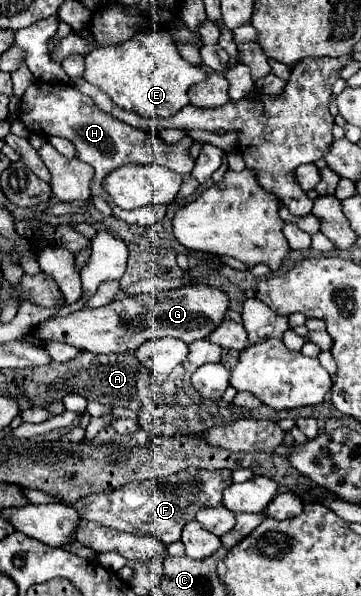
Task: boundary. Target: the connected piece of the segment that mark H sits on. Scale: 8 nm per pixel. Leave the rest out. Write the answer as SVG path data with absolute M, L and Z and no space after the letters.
M33 82L21 98L19 120L33 134L61 136L61 138L71 140L77 148L77 158L85 160L95 170L95 176L91 182L91 196L103 198L111 206L113 214L119 220L125 220L127 224L139 224L139 226L155 224L157 220L161 220L165 216L167 208L149 204L149 206L141 206L137 210L123 210L117 204L113 204L113 200L109 200L109 194L101 188L103 178L113 168L117 168L121 164L159 164L159 166L165 166L165 168L179 172L183 176L187 176L193 170L193 160L189 158L189 146L193 144L193 140L189 136L185 136L177 144L165 144L159 136L153 136L145 130L133 128L133 126L113 118L111 114L105 114L103 110L99 110L95 106L95 102L89 96L75 90L71 84Z

